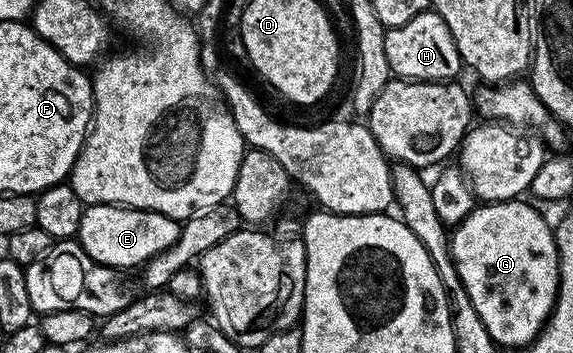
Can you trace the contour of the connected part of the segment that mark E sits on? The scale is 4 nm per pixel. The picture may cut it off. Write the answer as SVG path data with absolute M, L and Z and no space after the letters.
M87 205L82 211L76 240L96 263L130 271L133 265L145 266L157 253L172 247L181 230L179 222L156 211L127 209L124 205Z

